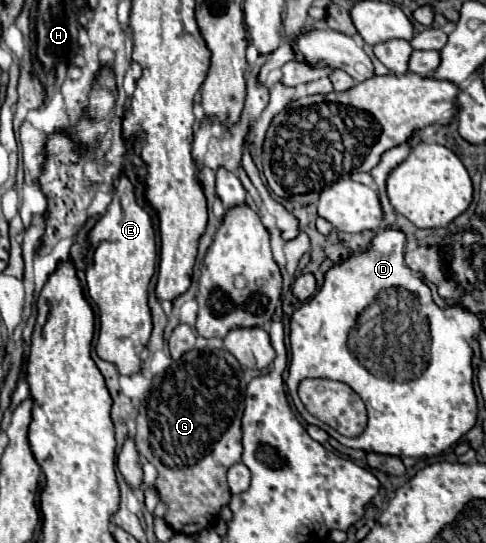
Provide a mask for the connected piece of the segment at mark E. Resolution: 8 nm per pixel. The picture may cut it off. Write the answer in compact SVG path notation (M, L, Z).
M121 174L121 178L115 184L113 200L109 204L109 210L101 216L97 226L89 234L91 240L91 256L87 260L87 288L89 296L99 308L99 340L95 346L95 352L101 360L111 362L121 376L135 376L141 374L141 352L147 346L147 340L153 330L151 322L151 308L149 308L149 282L155 272L155 258L157 258L157 246L155 246L155 232L151 226L149 214L137 206L133 184L127 176Z

